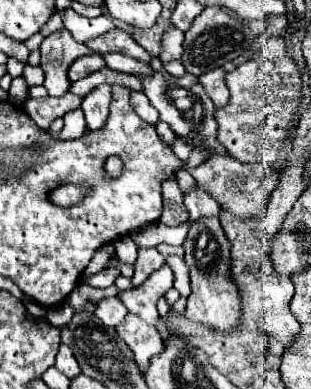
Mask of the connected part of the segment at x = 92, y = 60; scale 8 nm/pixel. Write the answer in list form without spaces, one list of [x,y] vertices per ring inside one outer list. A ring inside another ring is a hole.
[[[93,53],[93,55],[83,55],[83,57],[79,57],[79,59],[69,67],[69,81],[79,81],[79,79],[87,77],[89,73],[99,71],[99,69],[103,69],[103,67],[107,67],[107,65],[105,65],[105,59],[103,59],[101,55],[97,55],[97,53]]]

